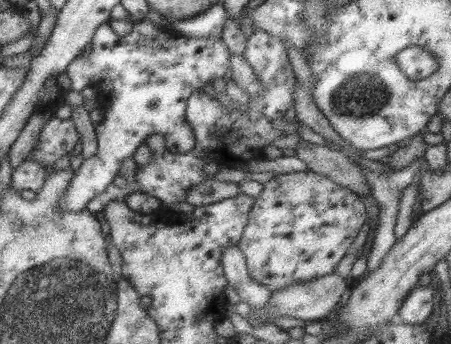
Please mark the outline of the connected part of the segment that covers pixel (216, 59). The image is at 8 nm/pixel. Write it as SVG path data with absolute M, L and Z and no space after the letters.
M142 20L140 23L133 23L133 27L130 30L130 33L124 35L124 37L118 37L106 23L102 23L94 32L94 36L92 36L92 41L90 42L90 51L84 55L76 56L64 69L63 74L67 76L69 80L69 90L80 92L85 87L92 87L97 90L97 100L99 104L99 109L102 111L102 121L95 123L94 126L94 134L96 134L96 142L97 149L94 155L83 159L81 161L80 166L74 172L72 179L68 182L68 186L66 186L66 192L62 192L62 196L60 196L60 200L58 200L58 207L64 211L64 213L78 213L78 211L82 211L85 209L86 203L96 195L96 193L102 193L103 188L106 185L110 185L111 179L116 175L119 171L121 163L126 160L126 158L133 156L135 149L144 143L144 140L148 135L152 133L158 133L164 137L164 142L168 151L182 153L183 151L188 151L193 146L193 133L192 128L188 126L188 124L184 123L184 109L186 109L186 99L193 93L201 92L201 86L204 84L212 84L214 78L222 78L224 74L230 73L230 51L228 51L228 47L224 41L222 41L221 37L182 37L180 35L175 35L171 31L166 31L164 29L160 29L155 27L148 20Z

